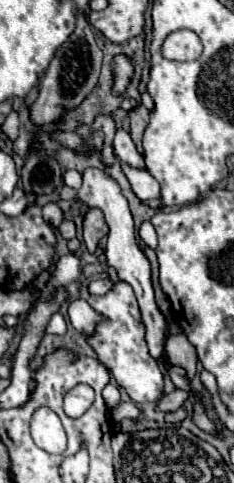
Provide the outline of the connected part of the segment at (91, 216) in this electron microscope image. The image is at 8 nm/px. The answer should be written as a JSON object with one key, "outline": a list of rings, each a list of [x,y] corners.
{"outline":[[[89,209],[83,217],[83,237],[85,237],[87,249],[93,253],[99,239],[105,235],[107,235],[107,223],[103,219],[101,209]]]}

